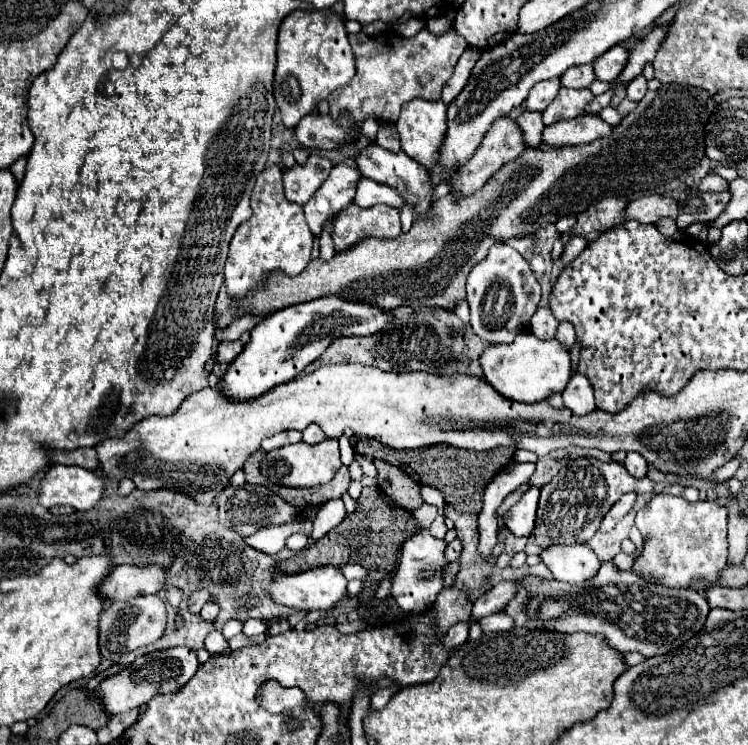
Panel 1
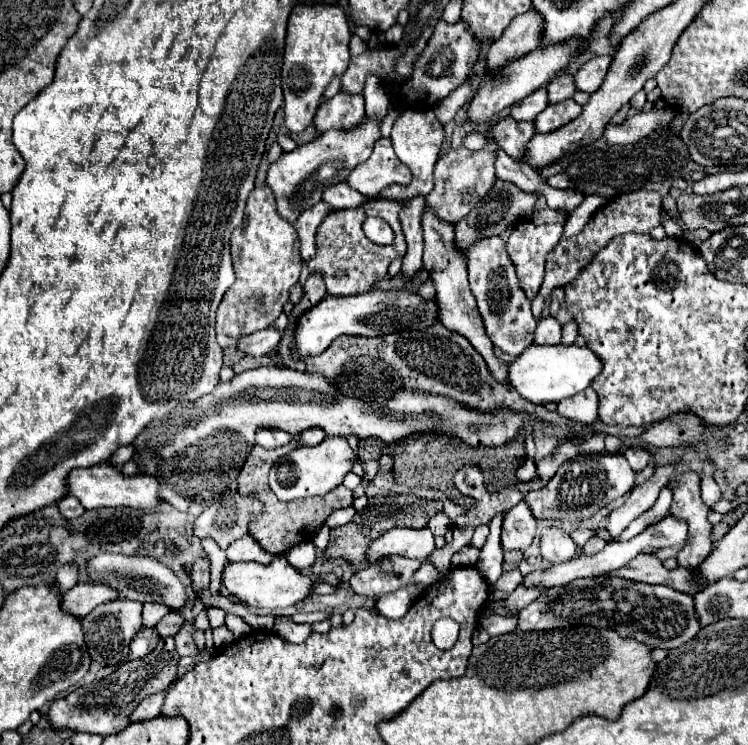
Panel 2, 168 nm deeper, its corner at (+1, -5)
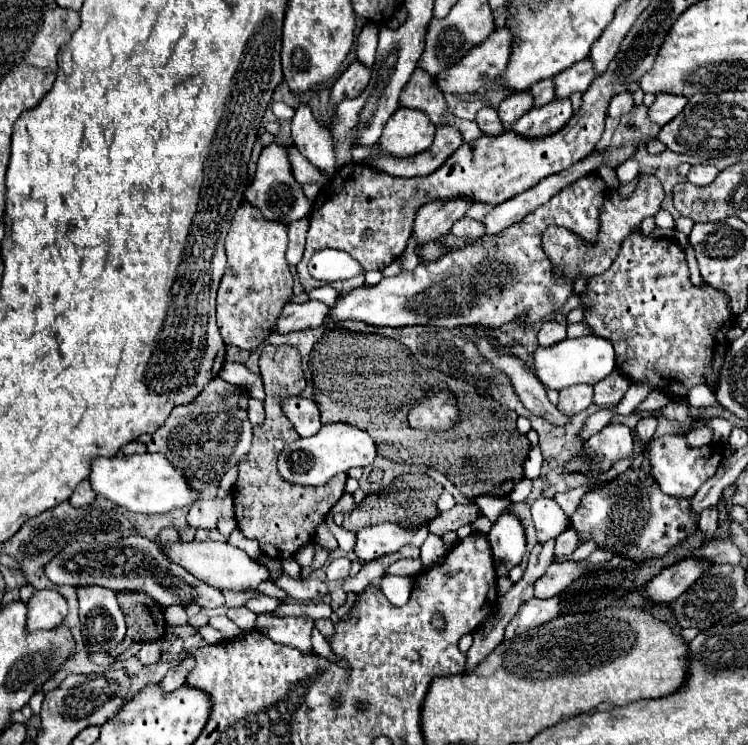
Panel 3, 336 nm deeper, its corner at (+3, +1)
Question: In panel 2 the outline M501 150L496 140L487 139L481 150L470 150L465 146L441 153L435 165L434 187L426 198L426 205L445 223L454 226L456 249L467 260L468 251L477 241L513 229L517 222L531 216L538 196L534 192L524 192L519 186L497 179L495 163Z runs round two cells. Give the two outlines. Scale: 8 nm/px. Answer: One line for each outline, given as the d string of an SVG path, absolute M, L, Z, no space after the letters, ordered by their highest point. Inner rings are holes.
M487 139L487 144L481 150L470 150L465 146L450 149L446 154L441 153L435 165L433 180L434 187L426 198L426 205L436 213L445 223L456 224L457 220L463 219L472 211L472 208L484 199L487 192L492 188L494 181L497 179L495 163L497 153L501 150L496 140Z
M496 179L484 199L480 200L466 217L453 224L456 249L463 253L463 258L467 260L469 248L477 244L477 241L491 236L500 237L502 232L513 229L517 222L531 216L535 212L536 200L538 196L534 192L524 192L512 182Z

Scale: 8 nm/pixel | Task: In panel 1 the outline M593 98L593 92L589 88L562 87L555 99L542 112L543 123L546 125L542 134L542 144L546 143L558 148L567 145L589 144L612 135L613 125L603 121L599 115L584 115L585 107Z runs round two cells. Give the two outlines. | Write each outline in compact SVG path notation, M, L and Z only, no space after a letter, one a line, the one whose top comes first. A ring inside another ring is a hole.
M562 87L545 111L542 112L543 123L553 125L556 121L573 119L584 114L585 107L593 100L589 88L575 89Z
M582 114L573 119L556 121L553 125L545 126L542 144L550 144L554 148L589 144L612 135L612 129L613 125L603 121L599 115Z

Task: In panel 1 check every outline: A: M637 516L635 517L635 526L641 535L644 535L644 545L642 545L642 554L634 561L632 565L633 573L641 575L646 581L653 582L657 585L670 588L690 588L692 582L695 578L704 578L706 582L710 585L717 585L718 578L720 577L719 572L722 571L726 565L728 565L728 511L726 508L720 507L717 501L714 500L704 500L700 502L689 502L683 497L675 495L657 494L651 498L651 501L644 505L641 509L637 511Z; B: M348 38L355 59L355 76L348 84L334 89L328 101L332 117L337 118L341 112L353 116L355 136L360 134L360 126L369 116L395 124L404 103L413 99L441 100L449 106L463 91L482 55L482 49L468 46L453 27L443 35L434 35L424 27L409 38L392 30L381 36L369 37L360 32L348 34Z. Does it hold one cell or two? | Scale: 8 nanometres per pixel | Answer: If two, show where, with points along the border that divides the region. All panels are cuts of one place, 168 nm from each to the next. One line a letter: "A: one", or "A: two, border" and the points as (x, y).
A: one
B: two, border (467, 45), (458, 58), (448, 80), (443, 85), (440, 99)

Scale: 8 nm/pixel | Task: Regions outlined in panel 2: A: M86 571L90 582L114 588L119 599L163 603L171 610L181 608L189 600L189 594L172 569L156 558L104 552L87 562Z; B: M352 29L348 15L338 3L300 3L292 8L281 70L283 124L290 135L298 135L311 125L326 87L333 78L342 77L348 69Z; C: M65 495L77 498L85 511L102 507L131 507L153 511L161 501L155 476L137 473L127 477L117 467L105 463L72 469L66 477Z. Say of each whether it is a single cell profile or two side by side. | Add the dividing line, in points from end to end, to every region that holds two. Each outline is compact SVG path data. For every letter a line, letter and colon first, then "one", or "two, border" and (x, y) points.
A: one
B: one
C: one

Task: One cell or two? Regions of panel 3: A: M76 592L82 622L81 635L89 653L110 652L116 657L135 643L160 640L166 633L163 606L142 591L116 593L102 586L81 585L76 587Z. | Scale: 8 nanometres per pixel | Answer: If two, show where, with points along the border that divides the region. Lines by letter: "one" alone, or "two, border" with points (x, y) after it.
A: two, border (117, 593), (118, 605), (124, 616), (126, 630), (124, 637), (109, 651)

